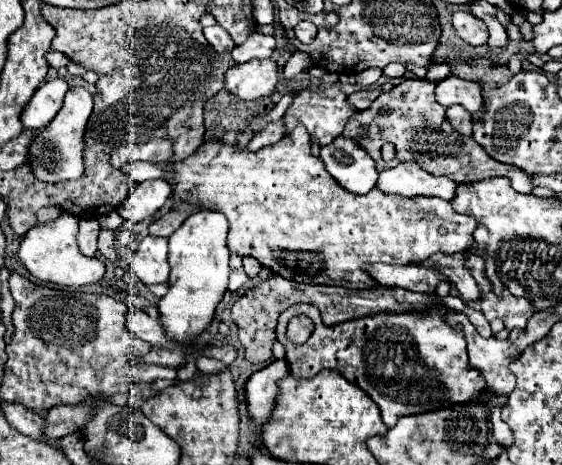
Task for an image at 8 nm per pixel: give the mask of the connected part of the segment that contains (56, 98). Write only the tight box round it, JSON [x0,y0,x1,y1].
[22,79,68,129]

